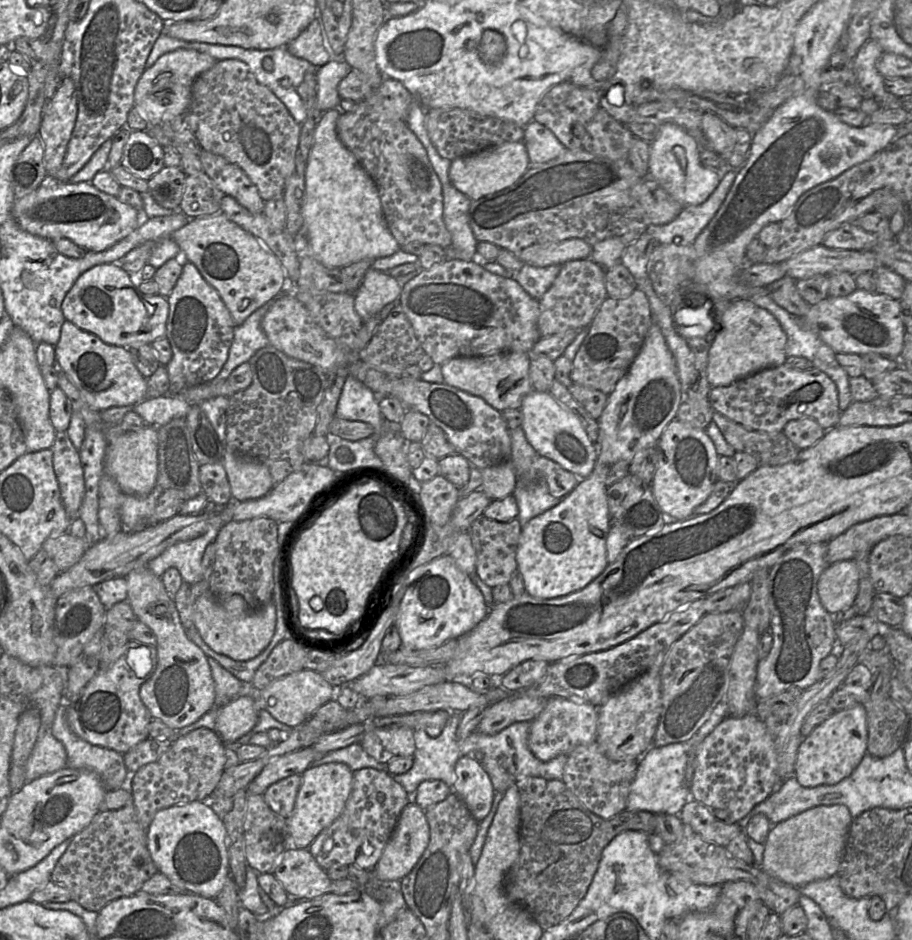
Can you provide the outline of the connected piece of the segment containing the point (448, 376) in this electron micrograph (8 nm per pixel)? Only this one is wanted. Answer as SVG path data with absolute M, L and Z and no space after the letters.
M503 352L488 356L458 357L441 365L444 383L482 398L491 407L502 412L520 409L523 398L533 389L529 378L530 353Z

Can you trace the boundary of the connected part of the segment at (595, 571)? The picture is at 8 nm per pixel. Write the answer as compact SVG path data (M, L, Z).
M598 459L589 477L561 502L546 512L531 519L521 530L516 553L517 571L521 574L525 592L537 599L554 599L582 590L606 569L606 539L611 526L607 500L606 475L610 465Z

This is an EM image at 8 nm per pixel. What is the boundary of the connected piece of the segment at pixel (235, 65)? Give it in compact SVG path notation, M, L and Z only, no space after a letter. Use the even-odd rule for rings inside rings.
M238 59L219 60L209 70L201 73L192 86L191 103L185 113L185 123L202 150L222 156L244 171L257 187L264 202L284 194L287 180L295 167L301 125L295 122L273 92L256 80L246 63Z

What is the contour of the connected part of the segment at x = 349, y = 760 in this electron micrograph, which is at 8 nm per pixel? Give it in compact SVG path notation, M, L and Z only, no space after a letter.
M359 743L331 751L314 761L312 765L340 762L346 764L353 772L361 768L374 768L388 773L387 764L380 763L368 755Z

